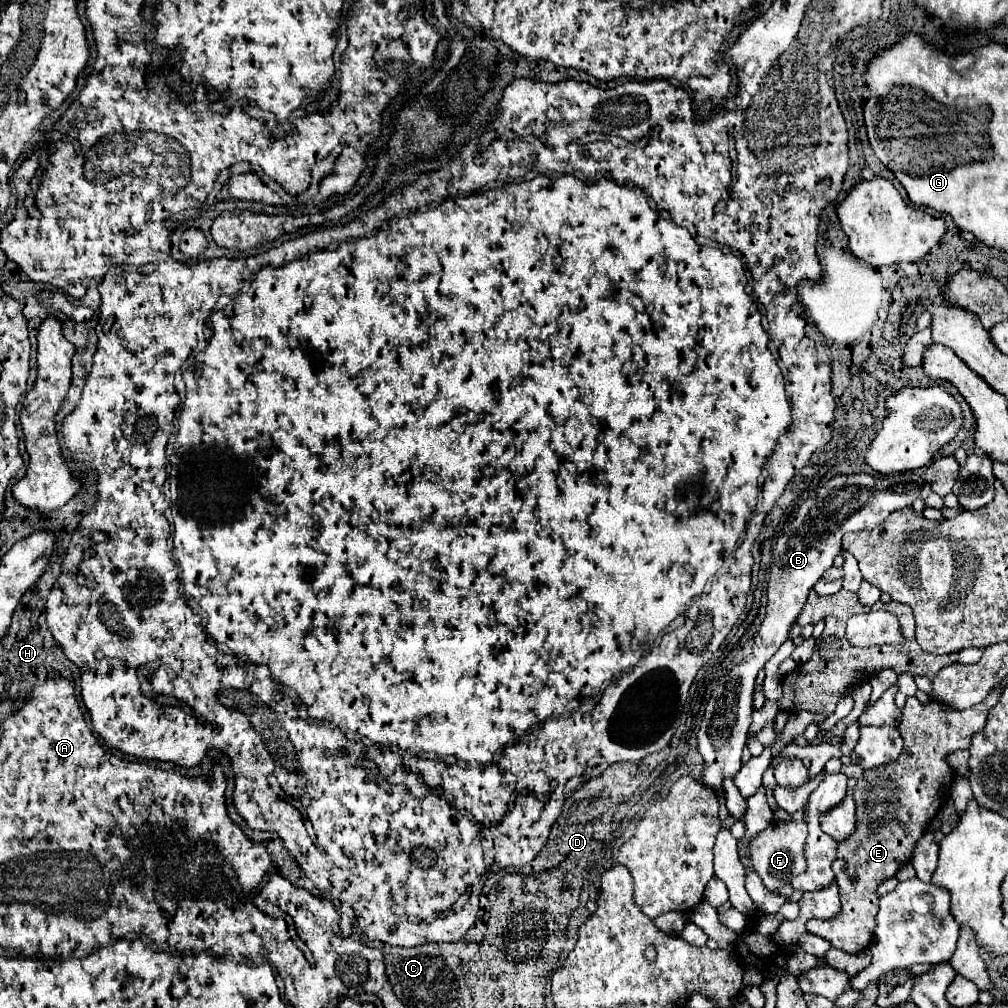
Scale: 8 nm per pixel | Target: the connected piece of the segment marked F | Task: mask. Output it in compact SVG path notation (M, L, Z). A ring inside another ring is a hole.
M771 822L755 840L751 840L751 862L753 870L761 876L767 890L775 890L779 886L787 886L797 874L805 872L805 838L807 824L805 822Z

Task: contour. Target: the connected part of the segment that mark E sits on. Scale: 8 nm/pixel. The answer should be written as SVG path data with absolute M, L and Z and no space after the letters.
M993 688L985 702L967 710L945 710L937 702L921 704L915 696L907 698L903 706L903 720L899 724L899 732L905 742L899 758L889 762L889 766L865 770L853 788L857 830L853 830L845 842L837 842L837 858L833 862L841 910L829 920L809 920L807 932L825 938L831 946L849 954L859 954L869 948L877 926L877 886L891 878L899 866L911 862L915 842L925 834L933 816L945 804L953 784L953 770L945 760L947 754L971 744L973 734L983 730L989 708L997 704L999 696L1001 690Z

